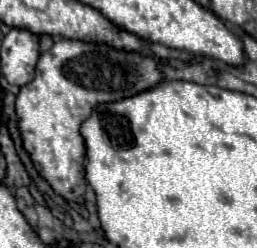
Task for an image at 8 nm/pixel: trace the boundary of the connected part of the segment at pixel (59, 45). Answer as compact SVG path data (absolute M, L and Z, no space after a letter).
M58 40L50 50L40 54L36 64L36 76L32 82L20 88L16 96L18 130L22 136L22 148L30 154L30 160L56 194L66 200L82 202L86 180L84 180L84 140L80 136L80 124L88 118L90 110L100 102L114 102L126 96L144 92L160 82L160 66L154 58L140 56L136 52L118 52L106 44L86 44L78 40Z

